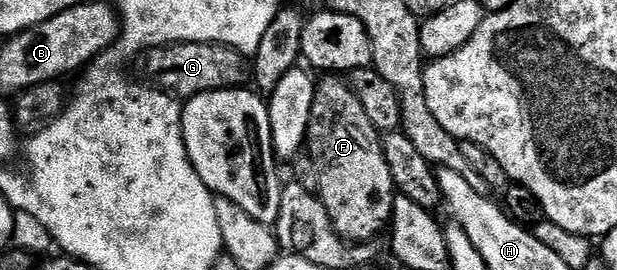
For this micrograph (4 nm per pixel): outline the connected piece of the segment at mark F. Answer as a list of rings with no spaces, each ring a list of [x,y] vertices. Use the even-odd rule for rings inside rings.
[[[326,76],[314,88],[312,112],[306,129],[305,149],[310,149],[318,173],[316,193],[341,238],[370,244],[390,225],[396,191],[392,168],[384,156],[383,135],[368,118],[360,98],[342,76]]]

